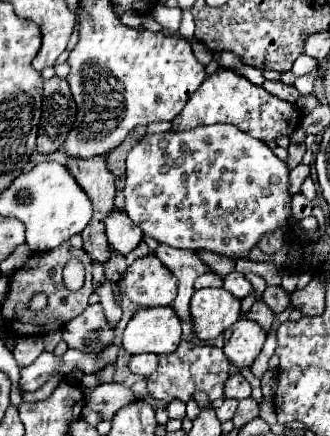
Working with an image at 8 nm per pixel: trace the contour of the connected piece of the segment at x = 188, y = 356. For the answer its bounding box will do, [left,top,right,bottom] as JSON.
[148,340,230,404]

